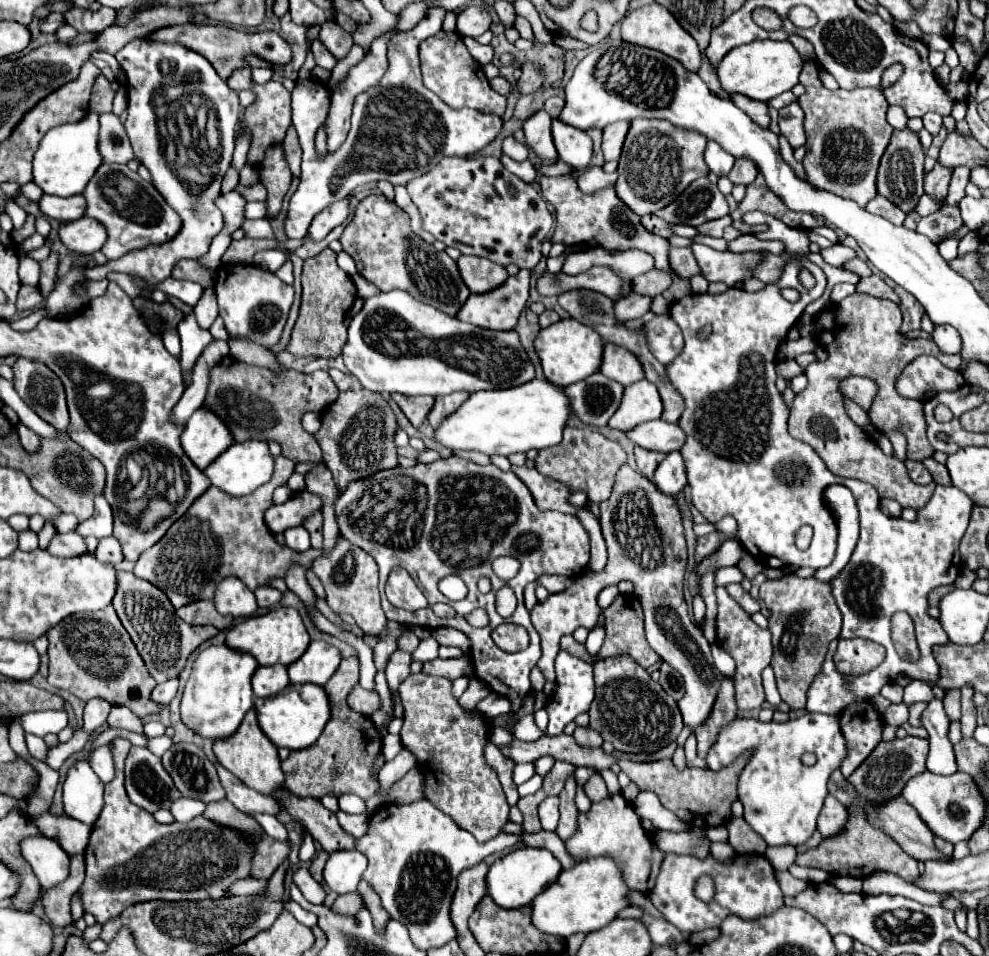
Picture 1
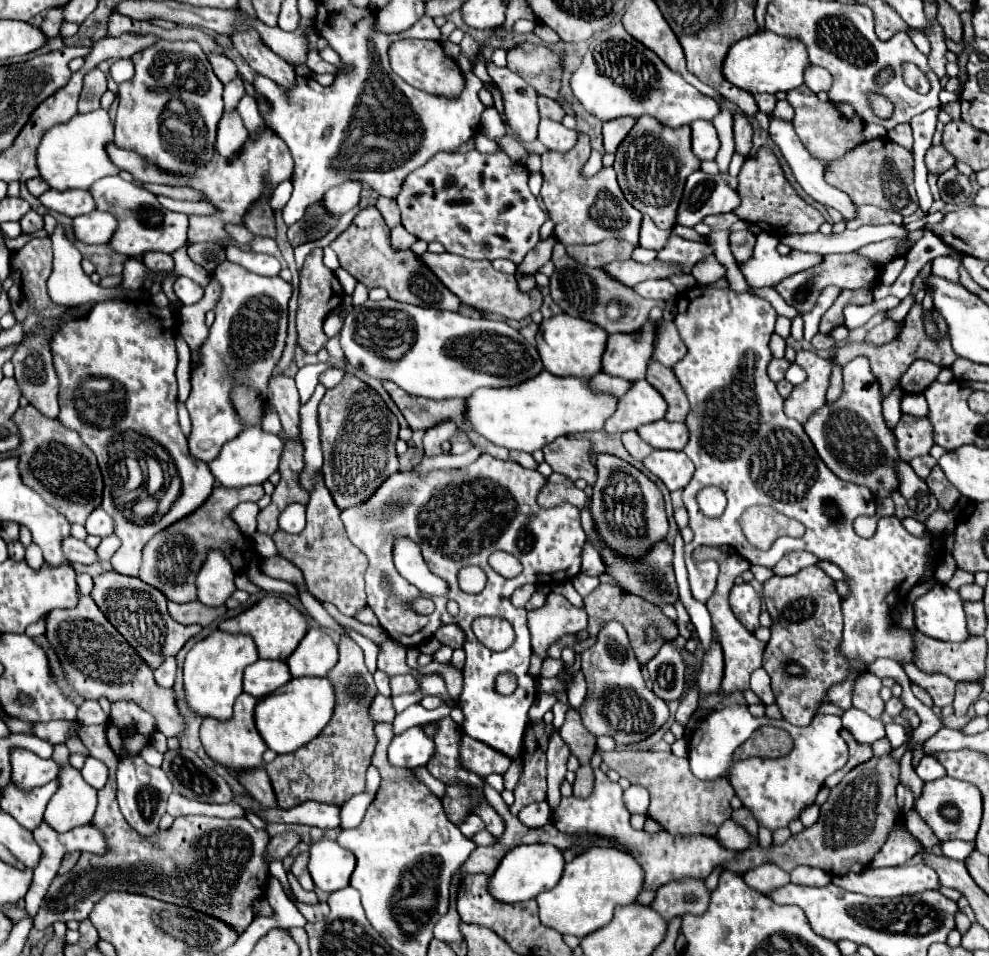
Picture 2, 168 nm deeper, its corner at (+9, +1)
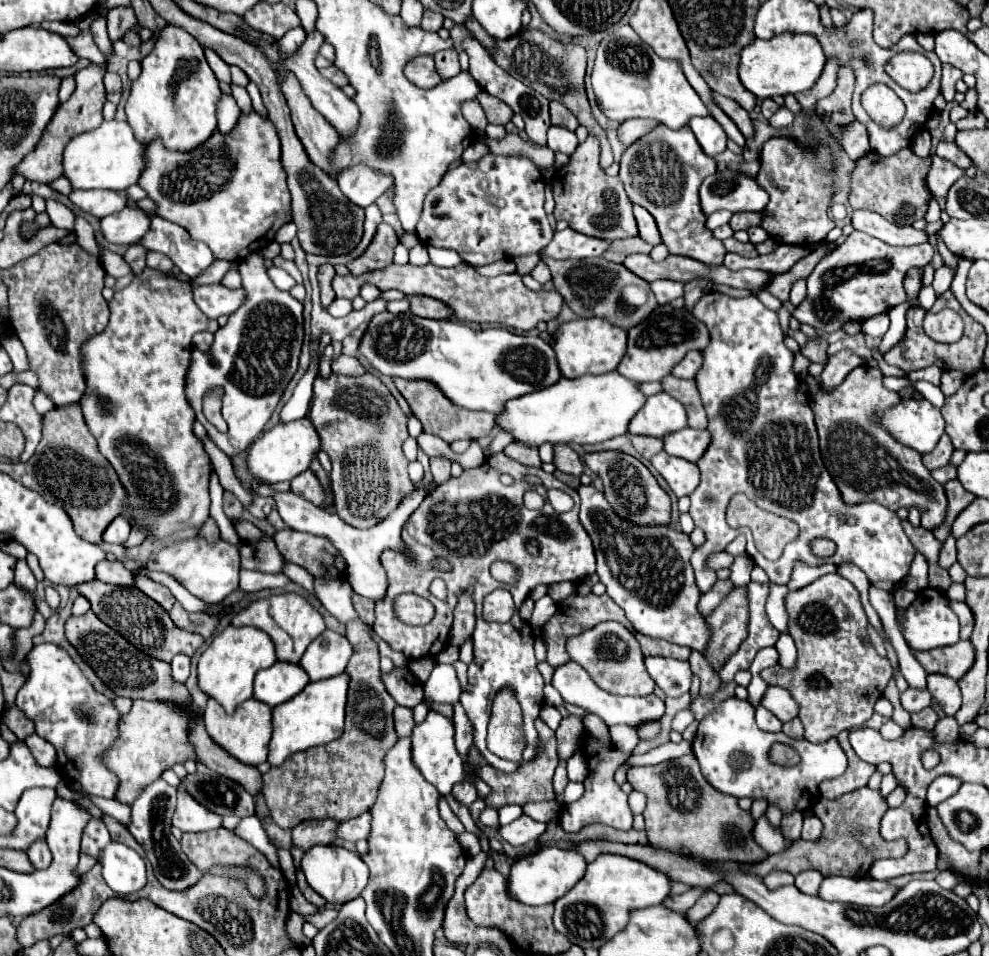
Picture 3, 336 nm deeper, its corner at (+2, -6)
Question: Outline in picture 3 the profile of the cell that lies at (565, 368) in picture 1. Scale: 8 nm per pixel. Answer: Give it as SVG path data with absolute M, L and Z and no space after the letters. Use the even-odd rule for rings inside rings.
M577 318L561 324L551 336L551 346L557 354L559 368L565 378L579 378L583 374L605 374L613 372L625 356L627 332L601 318Z

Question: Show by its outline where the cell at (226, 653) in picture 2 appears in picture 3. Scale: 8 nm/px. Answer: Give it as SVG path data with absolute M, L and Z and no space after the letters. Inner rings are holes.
M227 626L213 638L209 648L199 658L199 686L207 696L213 696L225 712L233 712L241 702L253 698L253 678L259 670L269 668L277 662L273 640L259 628L253 626Z

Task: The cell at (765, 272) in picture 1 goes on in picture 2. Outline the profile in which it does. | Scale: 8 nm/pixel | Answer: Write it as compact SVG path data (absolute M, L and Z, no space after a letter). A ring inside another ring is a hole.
M836 253L826 255L824 261L812 269L800 271L798 275L790 275L790 279L784 279L778 283L776 291L784 297L786 303L794 305L800 313L808 313L820 295L820 291L828 285L838 285L840 289L858 289L858 287L872 287L874 279L878 277L878 269L872 265L872 261L856 255L856 253Z

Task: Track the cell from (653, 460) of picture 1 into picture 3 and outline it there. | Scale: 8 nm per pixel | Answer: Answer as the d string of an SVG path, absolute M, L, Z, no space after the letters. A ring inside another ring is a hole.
M629 434L629 438L631 438L635 450L637 450L641 456L645 456L647 460L649 460L651 456L655 456L657 452L663 450L663 440L661 440L661 438L653 438L653 436L635 436L635 434Z

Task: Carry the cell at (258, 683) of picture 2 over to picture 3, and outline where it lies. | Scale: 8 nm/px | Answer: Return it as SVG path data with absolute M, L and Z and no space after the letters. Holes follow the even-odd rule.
M275 662L267 670L259 670L255 676L255 698L271 708L291 700L309 684L309 676L301 670L301 664Z

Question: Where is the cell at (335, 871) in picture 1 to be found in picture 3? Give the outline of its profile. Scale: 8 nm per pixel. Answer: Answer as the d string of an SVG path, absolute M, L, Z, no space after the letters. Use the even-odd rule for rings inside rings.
M317 844L317 846L309 848L309 852L305 852L301 858L301 870L307 878L307 884L331 904L345 904L345 902L357 898L369 880L369 868L361 860L361 856L357 852L349 852L347 848L341 848L341 846Z

